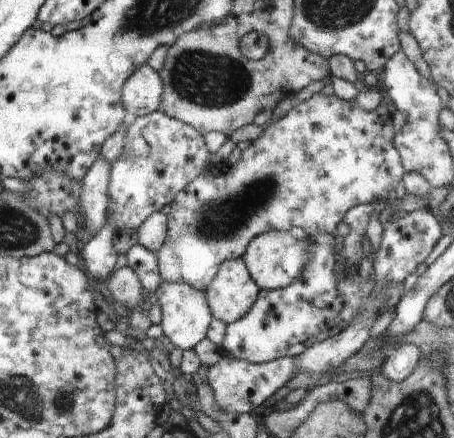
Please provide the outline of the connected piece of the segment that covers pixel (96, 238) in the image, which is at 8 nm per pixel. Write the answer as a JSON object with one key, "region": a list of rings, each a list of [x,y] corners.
{"region":[[[107,218],[106,225],[96,232],[89,242],[79,245],[81,256],[85,260],[85,268],[89,270],[93,278],[97,280],[108,280],[115,270],[117,262],[117,252],[113,248],[113,220]]]}

